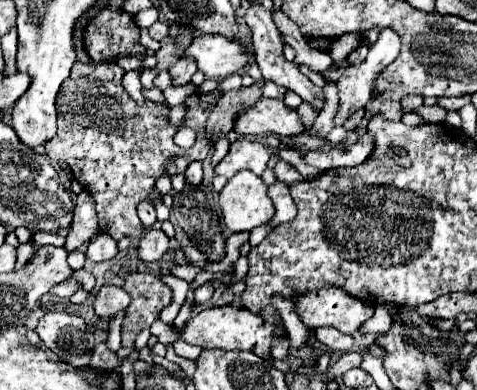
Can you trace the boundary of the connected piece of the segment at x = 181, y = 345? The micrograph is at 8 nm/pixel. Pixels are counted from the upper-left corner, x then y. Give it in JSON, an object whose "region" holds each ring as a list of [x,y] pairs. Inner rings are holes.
{"region":[[[178,342],[178,344],[174,344],[174,348],[178,350],[178,356],[182,356],[182,358],[188,358],[188,360],[194,360],[204,348],[202,346],[194,346],[194,344],[188,344],[188,342]]]}

